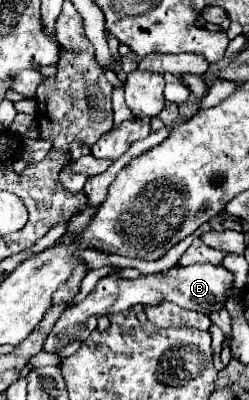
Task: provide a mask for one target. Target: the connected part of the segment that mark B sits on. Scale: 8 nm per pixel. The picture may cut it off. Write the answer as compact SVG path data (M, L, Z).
M193 264L193 266L175 266L171 270L159 272L159 274L149 274L141 276L135 280L127 280L119 274L111 274L107 278L101 278L93 292L69 306L57 324L53 326L47 342L45 342L45 352L55 352L61 358L67 358L75 354L75 350L81 346L81 342L97 328L97 318L103 314L115 314L133 308L135 304L143 306L159 306L161 302L175 302L177 306L185 310L195 310L201 314L211 314L213 310L221 310L225 306L225 292L233 286L233 274L225 270L223 266L213 266L213 264Z

